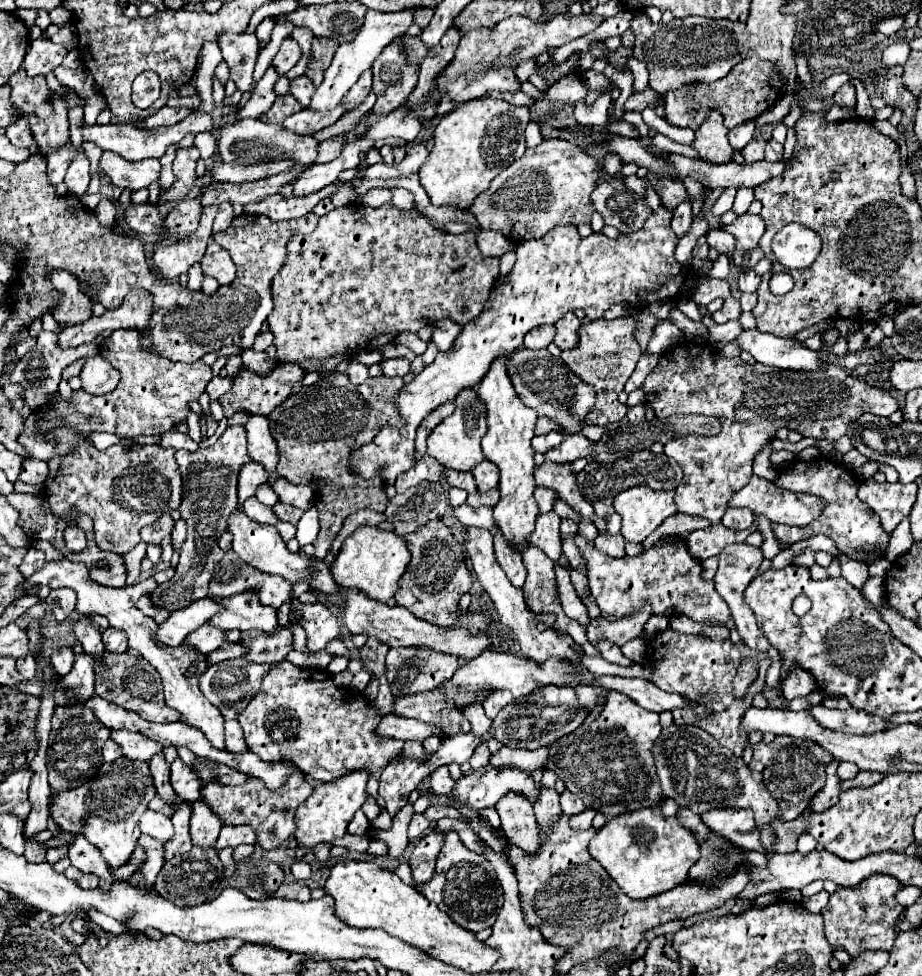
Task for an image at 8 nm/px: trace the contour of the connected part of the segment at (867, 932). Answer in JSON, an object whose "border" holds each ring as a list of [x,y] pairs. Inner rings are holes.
{"border":[[[870,876],[854,888],[836,888],[828,906],[822,910],[824,931],[831,946],[834,949],[842,947],[851,958],[864,950],[890,950],[896,938],[894,924],[902,912],[902,906],[894,902],[894,892],[900,888],[902,884],[890,876]],[[850,924],[856,924],[854,932],[850,932]]]}

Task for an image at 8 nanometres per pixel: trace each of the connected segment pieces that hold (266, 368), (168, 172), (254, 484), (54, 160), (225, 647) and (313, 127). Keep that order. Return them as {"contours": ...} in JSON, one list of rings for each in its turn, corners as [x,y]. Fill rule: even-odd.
{"contours":[[[[256,350],[242,352],[242,360],[244,360],[244,368],[250,368],[258,374],[268,374],[276,366],[276,362],[268,360],[268,356],[264,352],[256,352]]],[[[170,144],[170,146],[166,148],[166,152],[164,152],[164,156],[160,158],[162,169],[159,179],[159,188],[161,192],[162,190],[168,190],[175,182],[176,177],[172,172],[172,160],[174,160],[174,156],[176,156],[176,150],[178,150],[178,146],[176,146],[176,144]]],[[[248,462],[238,472],[238,502],[254,496],[260,484],[268,482],[268,470],[260,462]]],[[[68,142],[64,148],[52,152],[49,156],[50,161],[47,161],[47,177],[50,183],[56,187],[64,181],[66,168],[68,168],[70,160],[74,158],[74,148],[72,148],[72,144]]],[[[224,642],[220,648],[216,648],[214,652],[208,654],[208,662],[216,664],[222,660],[230,660],[230,658],[240,658],[246,654],[246,646],[240,642]]],[[[342,106],[334,108],[332,112],[326,112],[326,114],[316,114],[312,110],[300,110],[296,114],[292,114],[290,118],[286,118],[282,124],[286,130],[290,132],[296,132],[296,134],[314,134],[322,128],[328,128],[332,126],[346,110]]]]}

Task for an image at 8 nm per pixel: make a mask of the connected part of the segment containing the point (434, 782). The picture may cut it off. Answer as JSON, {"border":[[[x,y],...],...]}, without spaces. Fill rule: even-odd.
{"border":[[[440,766],[440,768],[436,768],[436,770],[430,774],[430,788],[432,788],[434,792],[438,792],[438,794],[448,796],[448,794],[452,792],[454,784],[456,784],[456,782],[450,778],[448,766]]]}

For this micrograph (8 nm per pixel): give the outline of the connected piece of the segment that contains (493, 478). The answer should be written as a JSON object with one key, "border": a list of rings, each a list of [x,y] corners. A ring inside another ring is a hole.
{"border":[[[484,460],[478,466],[474,466],[472,468],[472,476],[476,478],[478,492],[488,492],[490,488],[498,486],[498,468],[488,460]]]}

